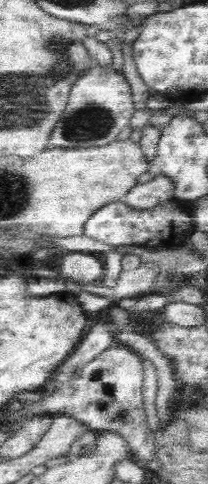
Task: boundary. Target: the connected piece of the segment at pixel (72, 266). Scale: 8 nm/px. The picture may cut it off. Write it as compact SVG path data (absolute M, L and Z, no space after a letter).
M68 253L60 259L58 273L64 281L92 285L92 283L96 283L103 277L104 265L92 255Z

